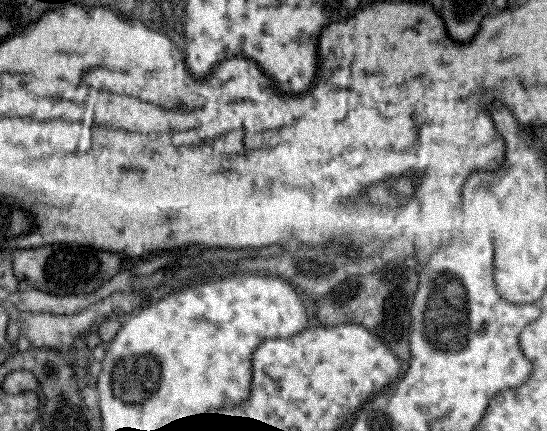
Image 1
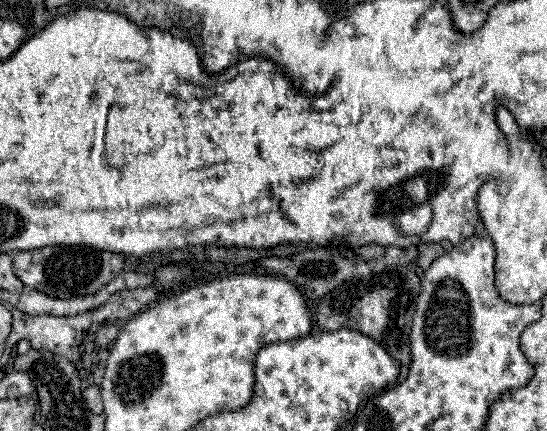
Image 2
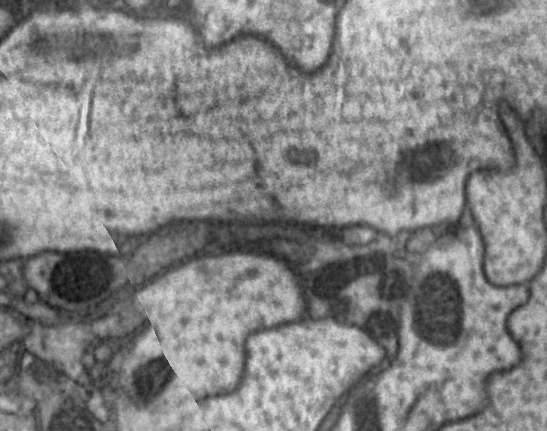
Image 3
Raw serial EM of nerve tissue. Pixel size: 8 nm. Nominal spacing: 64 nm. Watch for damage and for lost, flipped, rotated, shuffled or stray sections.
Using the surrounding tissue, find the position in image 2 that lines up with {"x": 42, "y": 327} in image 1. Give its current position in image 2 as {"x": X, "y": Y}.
{"x": 41, "y": 329}

